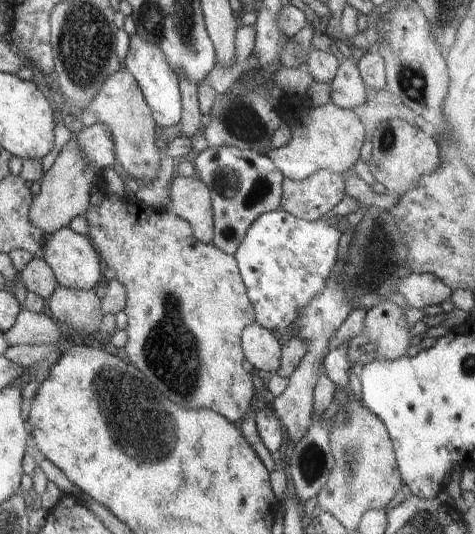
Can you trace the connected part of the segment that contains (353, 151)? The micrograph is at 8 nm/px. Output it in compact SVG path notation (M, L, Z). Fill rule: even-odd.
M289 97L284 102L278 103L278 115L290 125L292 139L284 147L274 148L264 153L274 163L274 167L282 173L283 177L291 180L302 180L310 177L312 173L320 170L330 170L338 175L344 175L353 170L354 164L360 160L360 149L366 141L364 124L358 119L354 110L342 109L331 101L320 107L313 107L310 102L305 103L305 98Z

